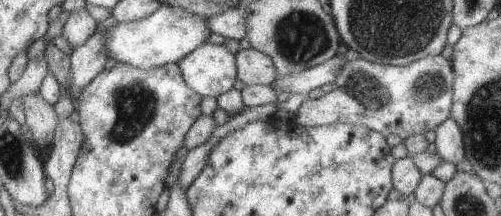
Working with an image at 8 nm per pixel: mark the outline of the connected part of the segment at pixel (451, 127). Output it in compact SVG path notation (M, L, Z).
M450 118L444 120L442 124L436 126L433 132L435 133L434 146L442 161L455 165L466 160L462 130L454 120Z

